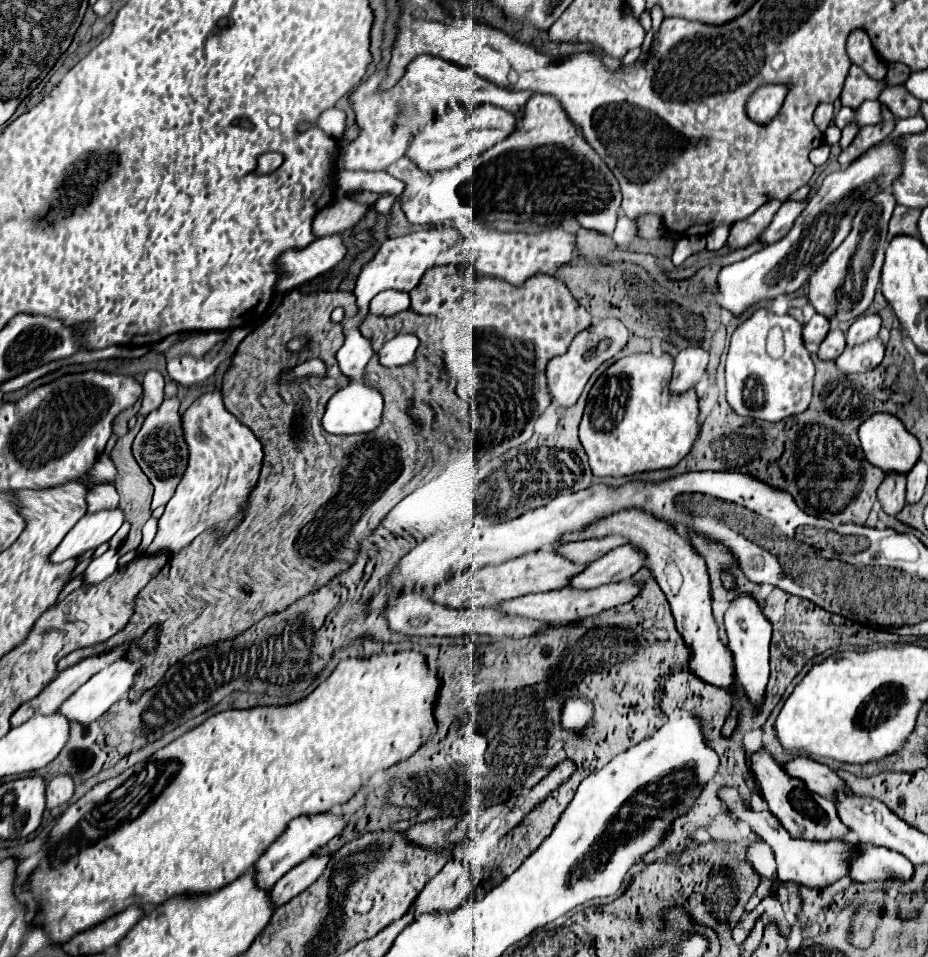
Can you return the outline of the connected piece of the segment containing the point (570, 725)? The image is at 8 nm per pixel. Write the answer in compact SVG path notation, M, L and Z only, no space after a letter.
M570 698L562 708L562 726L566 730L582 730L592 718L592 704L586 698Z

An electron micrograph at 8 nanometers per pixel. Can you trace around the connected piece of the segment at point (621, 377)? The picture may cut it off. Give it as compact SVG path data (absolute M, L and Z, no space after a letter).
M636 352L614 362L594 382L580 422L580 442L590 458L590 468L594 476L630 476L636 472L670 468L690 452L700 434L698 394L694 388L682 394L670 392L672 366L674 358L668 352L660 356L654 356L652 352Z

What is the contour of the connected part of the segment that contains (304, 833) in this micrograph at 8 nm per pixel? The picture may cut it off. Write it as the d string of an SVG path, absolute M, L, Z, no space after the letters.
M326 812L326 814L312 814L312 816L300 816L294 818L286 832L260 856L260 860L254 864L256 880L262 888L272 888L278 878L282 878L290 868L306 860L310 854L320 850L324 844L328 844L334 836L338 836L344 830L346 822L338 812Z

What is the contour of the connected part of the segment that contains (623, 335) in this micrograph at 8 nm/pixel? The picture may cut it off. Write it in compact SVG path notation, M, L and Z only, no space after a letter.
M602 318L596 324L590 324L590 328L578 332L574 340L570 342L570 348L562 356L554 356L550 364L546 366L546 380L548 380L548 392L552 396L554 406L574 406L578 396L582 394L588 378L592 372L606 360L610 360L628 340L628 330L618 318Z

